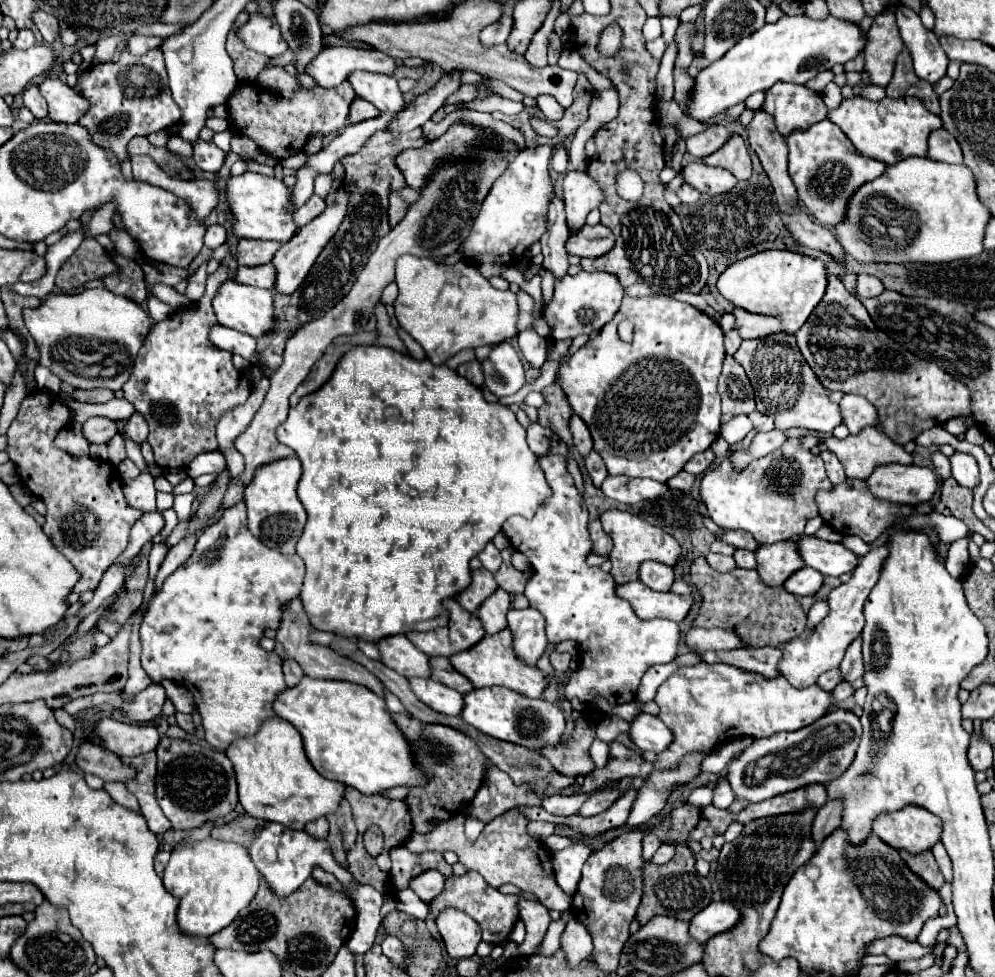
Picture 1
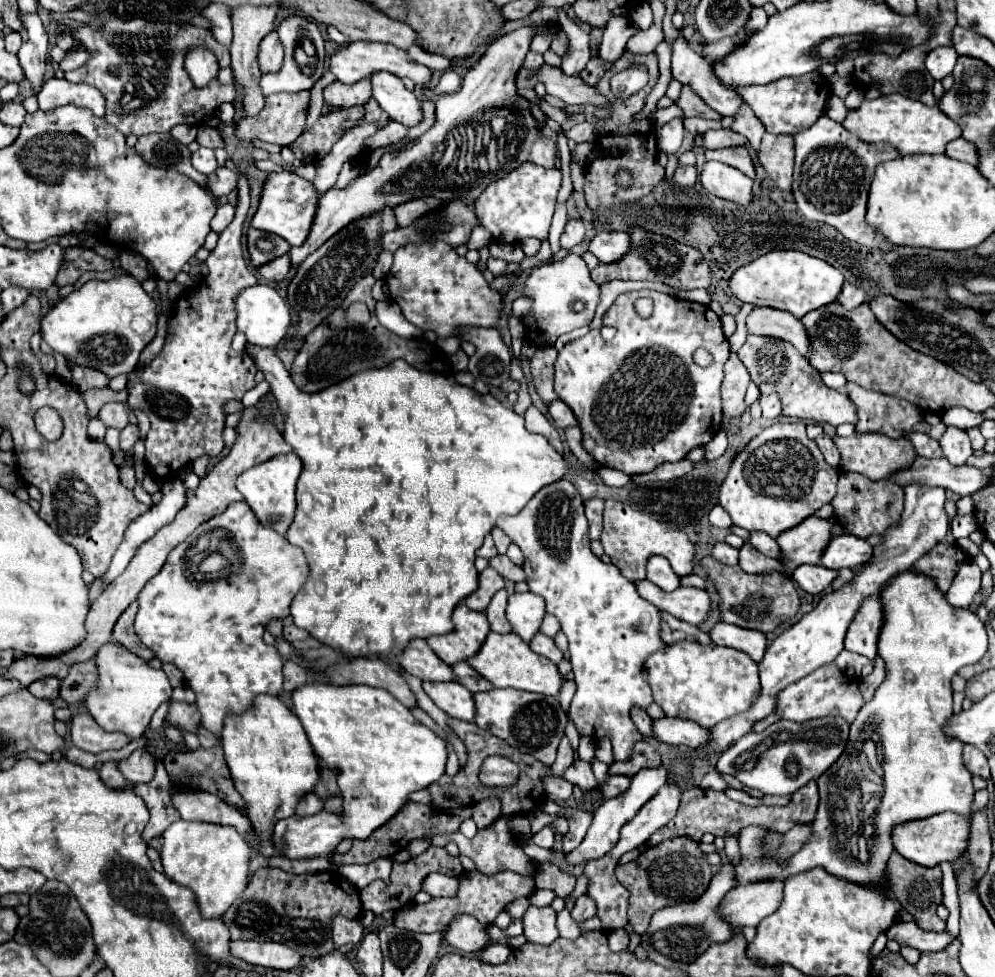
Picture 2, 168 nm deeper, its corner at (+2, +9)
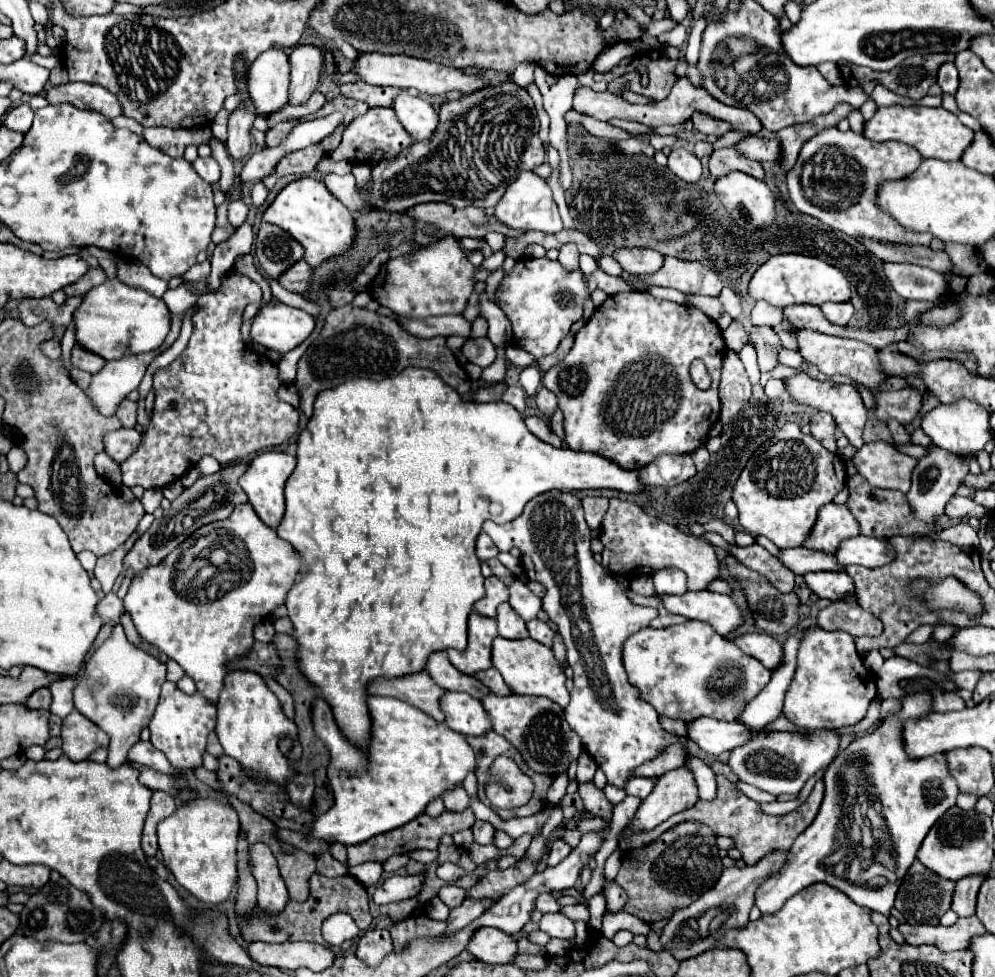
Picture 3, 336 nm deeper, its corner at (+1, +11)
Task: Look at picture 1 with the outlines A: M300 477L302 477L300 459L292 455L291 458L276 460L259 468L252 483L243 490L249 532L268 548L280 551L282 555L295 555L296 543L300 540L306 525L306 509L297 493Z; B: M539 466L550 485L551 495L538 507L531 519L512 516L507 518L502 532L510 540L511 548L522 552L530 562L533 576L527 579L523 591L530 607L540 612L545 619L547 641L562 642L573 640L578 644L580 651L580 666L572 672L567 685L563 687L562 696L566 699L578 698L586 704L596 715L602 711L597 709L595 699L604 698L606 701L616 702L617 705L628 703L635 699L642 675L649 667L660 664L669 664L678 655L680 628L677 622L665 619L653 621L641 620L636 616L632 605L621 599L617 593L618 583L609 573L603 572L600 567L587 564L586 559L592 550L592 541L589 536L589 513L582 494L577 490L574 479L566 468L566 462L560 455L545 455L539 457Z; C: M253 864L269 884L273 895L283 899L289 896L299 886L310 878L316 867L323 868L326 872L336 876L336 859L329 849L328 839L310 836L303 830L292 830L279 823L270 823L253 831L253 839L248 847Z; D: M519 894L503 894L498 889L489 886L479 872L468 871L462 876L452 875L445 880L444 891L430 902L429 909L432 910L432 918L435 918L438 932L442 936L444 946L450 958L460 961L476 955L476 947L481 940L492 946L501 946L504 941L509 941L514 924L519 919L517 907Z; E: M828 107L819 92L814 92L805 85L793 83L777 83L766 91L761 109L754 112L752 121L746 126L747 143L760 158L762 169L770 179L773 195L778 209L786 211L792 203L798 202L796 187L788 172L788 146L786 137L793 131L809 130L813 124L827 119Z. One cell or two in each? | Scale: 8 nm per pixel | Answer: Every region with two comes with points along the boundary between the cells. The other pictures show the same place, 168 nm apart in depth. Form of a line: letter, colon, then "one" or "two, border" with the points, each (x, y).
A: one
B: one
C: one
D: two, border (436, 919), (446, 907), (460, 909), (476, 922), (480, 928), (481, 939)
E: two, border (761, 109), (771, 117), (775, 129), (785, 137)

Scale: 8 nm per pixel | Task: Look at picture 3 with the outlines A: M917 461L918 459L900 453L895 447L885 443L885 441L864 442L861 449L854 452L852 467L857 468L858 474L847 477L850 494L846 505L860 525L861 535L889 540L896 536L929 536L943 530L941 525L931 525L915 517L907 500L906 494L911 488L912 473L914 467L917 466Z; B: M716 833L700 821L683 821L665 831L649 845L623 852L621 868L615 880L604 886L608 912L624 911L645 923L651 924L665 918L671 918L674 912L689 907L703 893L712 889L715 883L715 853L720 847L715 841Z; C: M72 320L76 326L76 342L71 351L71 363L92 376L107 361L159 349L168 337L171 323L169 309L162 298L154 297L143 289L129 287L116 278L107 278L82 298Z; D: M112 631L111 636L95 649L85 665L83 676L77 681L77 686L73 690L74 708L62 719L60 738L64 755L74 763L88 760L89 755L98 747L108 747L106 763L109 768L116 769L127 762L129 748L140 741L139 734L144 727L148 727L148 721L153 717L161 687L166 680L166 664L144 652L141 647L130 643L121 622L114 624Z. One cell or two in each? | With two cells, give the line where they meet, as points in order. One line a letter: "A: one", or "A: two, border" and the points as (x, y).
A: two, border (858, 474), (860, 473), (873, 486), (896, 489), (905, 494)
B: two, border (614, 880), (626, 895), (622, 910)
C: two, border (75, 342), (78, 342), (91, 352), (99, 354), (106, 361)
D: two, border (73, 708), (87, 716), (106, 734), (109, 739), (108, 746)

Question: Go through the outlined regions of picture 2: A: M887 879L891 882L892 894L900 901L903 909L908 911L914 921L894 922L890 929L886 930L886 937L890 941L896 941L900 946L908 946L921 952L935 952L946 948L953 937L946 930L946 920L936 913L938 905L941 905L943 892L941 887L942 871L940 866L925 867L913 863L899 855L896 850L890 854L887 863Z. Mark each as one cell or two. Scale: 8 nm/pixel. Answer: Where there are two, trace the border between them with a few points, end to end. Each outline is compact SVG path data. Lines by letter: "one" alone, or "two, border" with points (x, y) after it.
A: two, border (914, 920), (924, 930), (944, 931)

